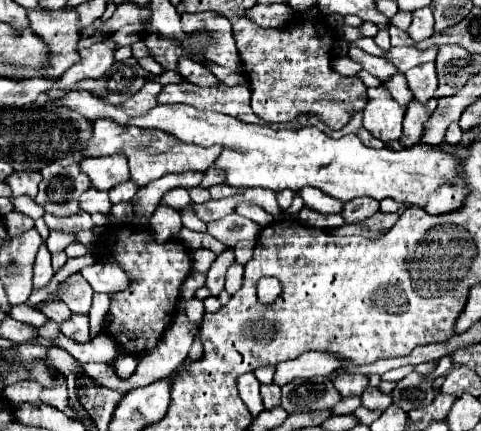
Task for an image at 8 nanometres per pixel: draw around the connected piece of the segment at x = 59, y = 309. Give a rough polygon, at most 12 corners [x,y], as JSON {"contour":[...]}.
{"contour":[[62,301],[42,307],[48,319],[64,323],[72,311]]}

